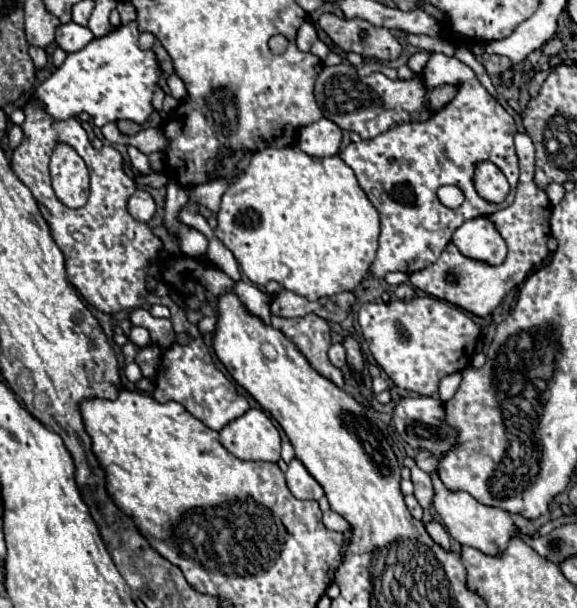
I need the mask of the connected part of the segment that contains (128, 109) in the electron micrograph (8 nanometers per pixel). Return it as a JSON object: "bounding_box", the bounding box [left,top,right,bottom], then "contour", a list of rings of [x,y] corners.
{"bounding_box":[34,22,164,128],"contour":[[[128,22],[102,38],[94,38],[80,52],[68,54],[64,64],[36,88],[34,98],[42,100],[54,120],[66,120],[86,112],[98,128],[116,120],[144,124],[154,110],[152,96],[164,72],[154,50],[140,48],[138,36],[138,24]]]}

